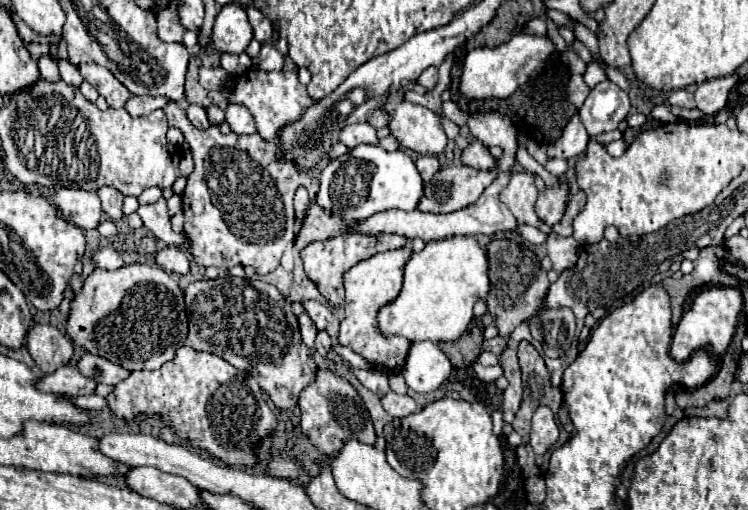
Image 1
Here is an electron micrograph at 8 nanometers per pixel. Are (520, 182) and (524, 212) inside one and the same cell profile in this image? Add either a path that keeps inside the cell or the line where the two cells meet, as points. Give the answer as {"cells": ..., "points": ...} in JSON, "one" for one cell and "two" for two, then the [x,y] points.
{"cells":"one","points":[[522,197]]}

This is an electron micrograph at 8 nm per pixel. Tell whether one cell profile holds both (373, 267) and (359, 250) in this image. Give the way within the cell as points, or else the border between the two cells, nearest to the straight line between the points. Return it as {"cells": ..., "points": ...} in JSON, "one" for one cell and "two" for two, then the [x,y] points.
{"cells":"two","points":[[341,310],[345,302],[343,277],[352,266],[355,266],[362,260],[367,260],[370,256],[378,254],[378,252],[403,248],[409,243]]}

